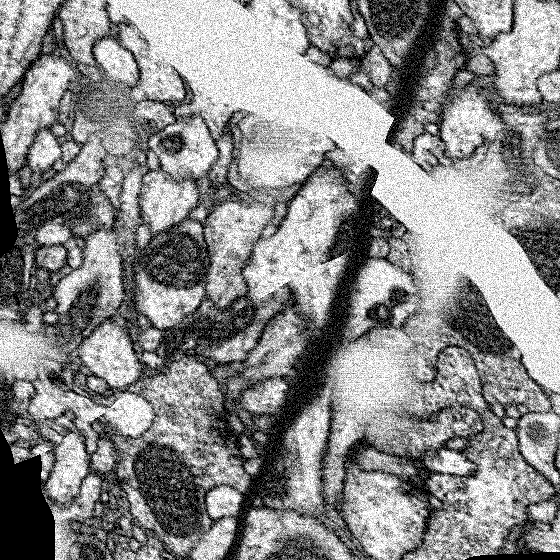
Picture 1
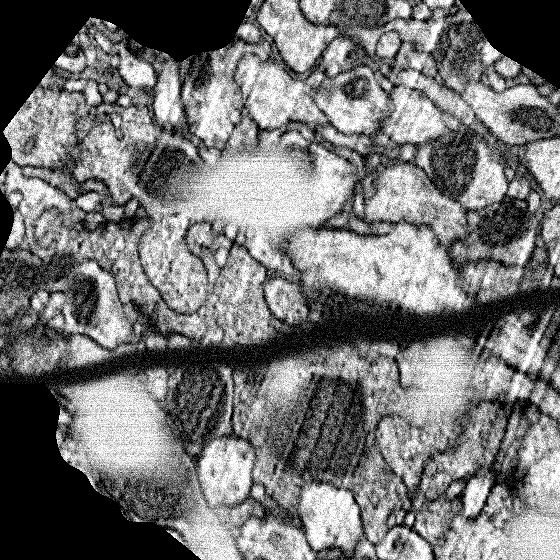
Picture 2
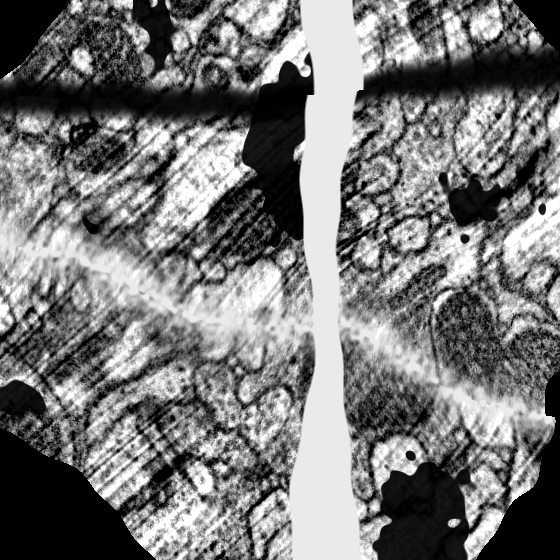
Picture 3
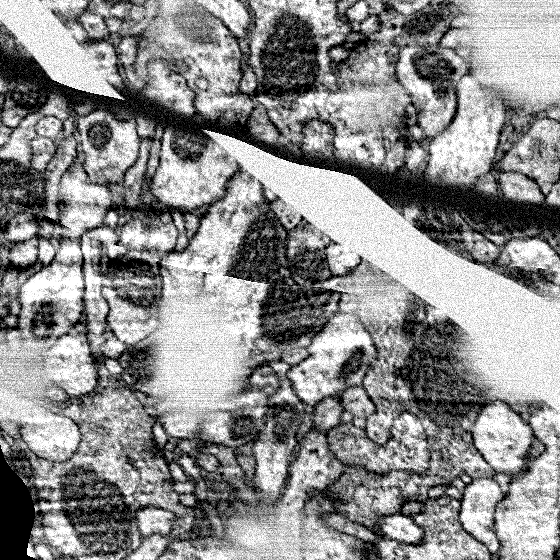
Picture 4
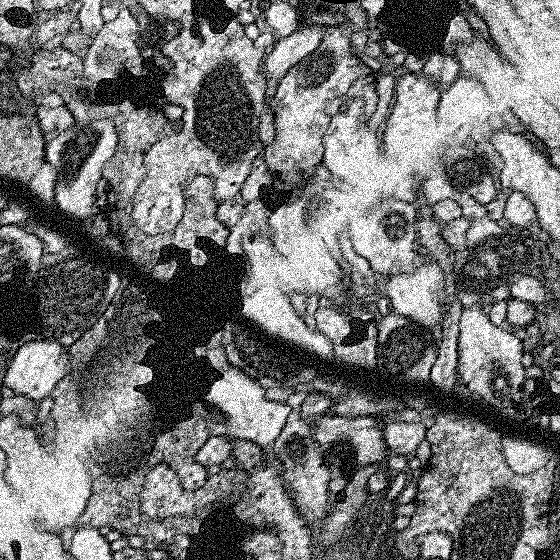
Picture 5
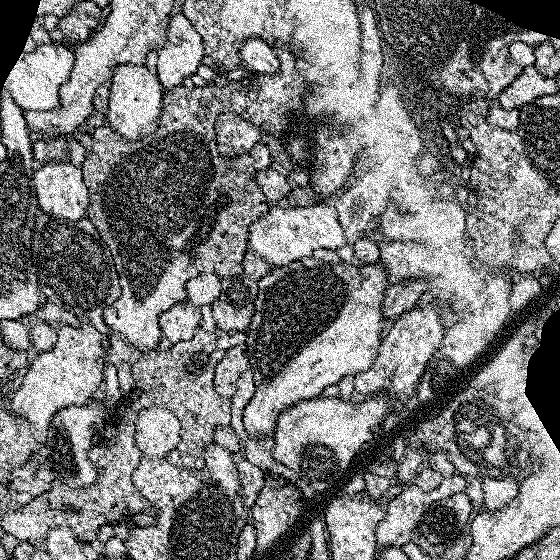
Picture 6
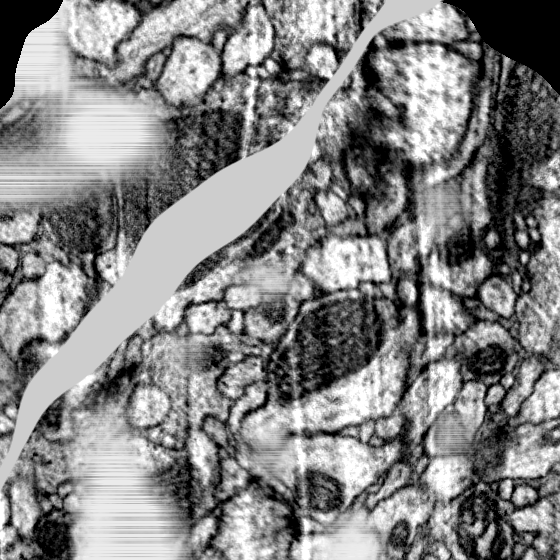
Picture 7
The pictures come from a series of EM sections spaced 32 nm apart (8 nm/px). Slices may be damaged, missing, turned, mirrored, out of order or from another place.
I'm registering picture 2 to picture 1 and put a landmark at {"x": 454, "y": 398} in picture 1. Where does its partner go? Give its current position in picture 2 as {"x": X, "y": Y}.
{"x": 422, "y": 458}

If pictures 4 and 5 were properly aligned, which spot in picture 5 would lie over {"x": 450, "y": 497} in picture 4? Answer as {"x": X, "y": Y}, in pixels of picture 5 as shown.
{"x": 122, "y": 548}

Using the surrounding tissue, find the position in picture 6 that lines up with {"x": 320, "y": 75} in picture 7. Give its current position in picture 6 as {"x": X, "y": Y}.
{"x": 257, "y": 70}

